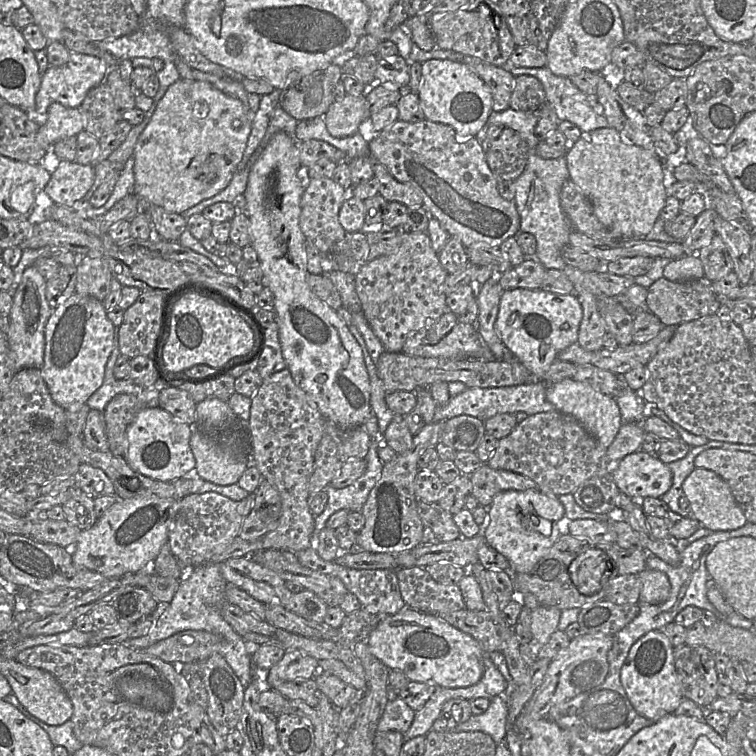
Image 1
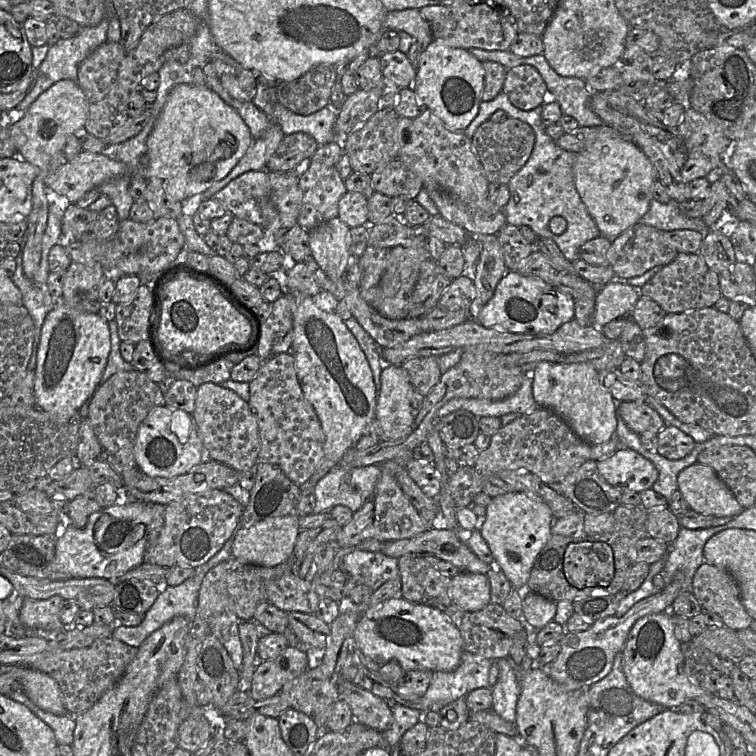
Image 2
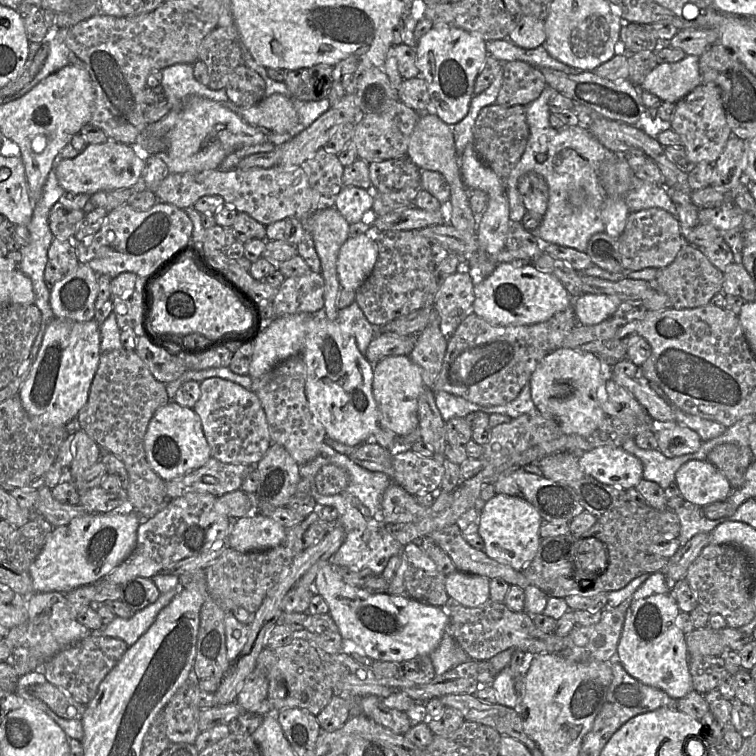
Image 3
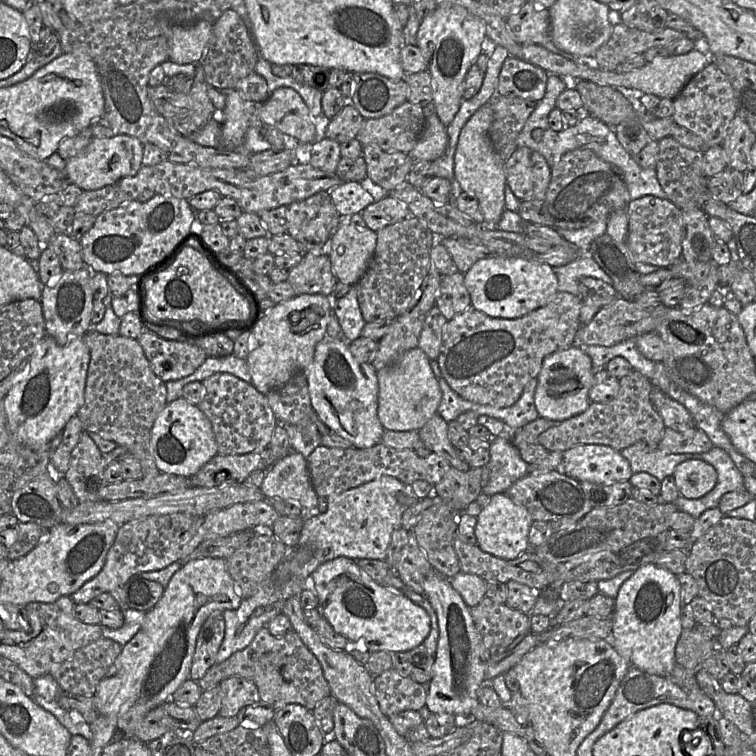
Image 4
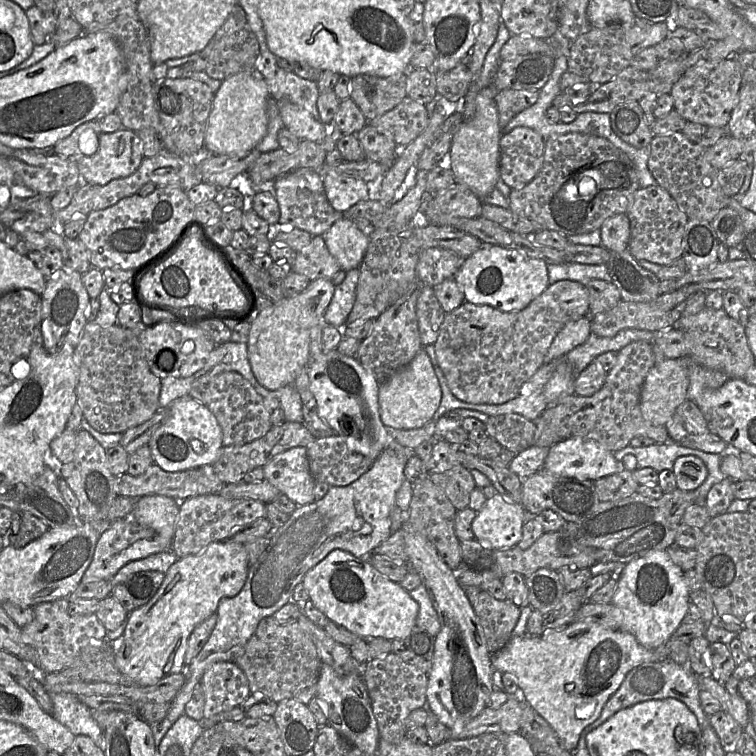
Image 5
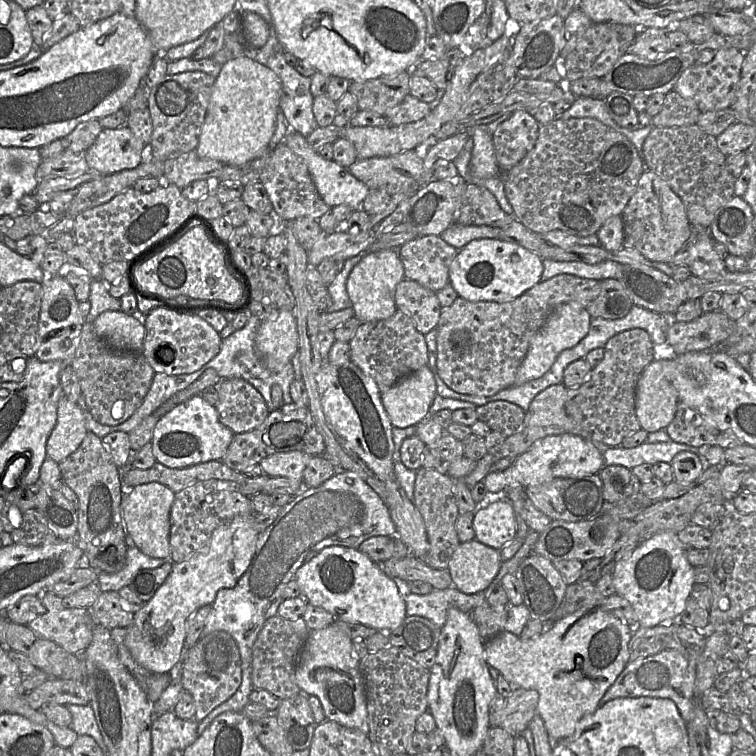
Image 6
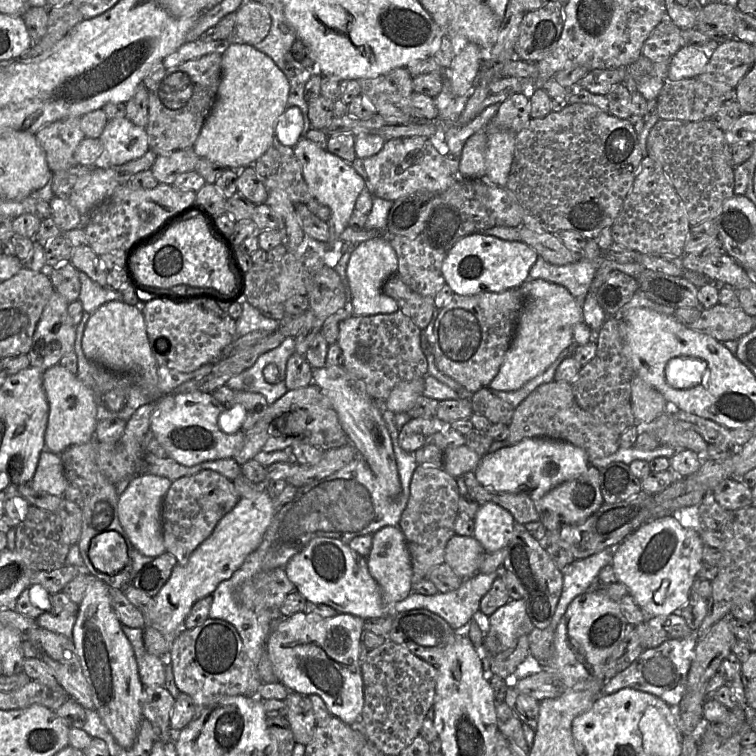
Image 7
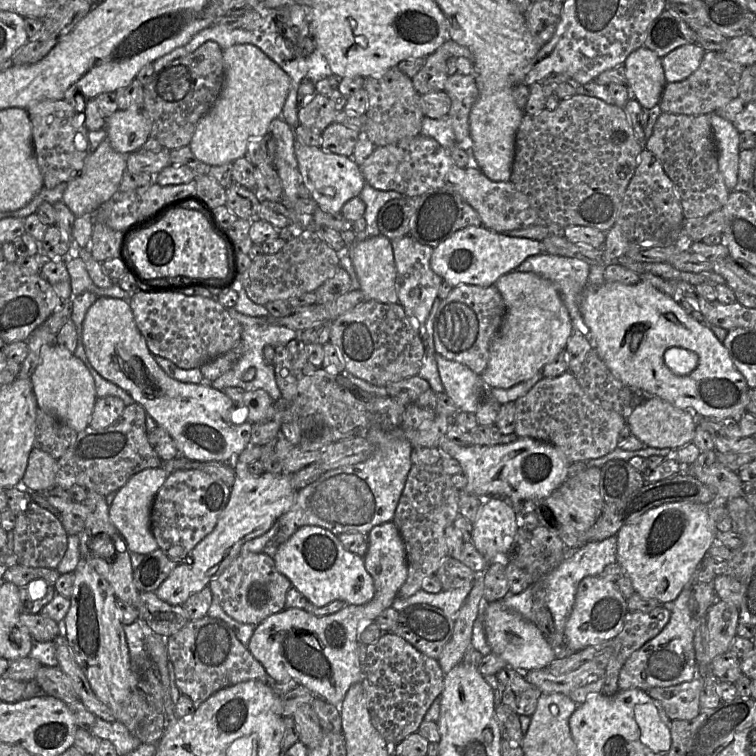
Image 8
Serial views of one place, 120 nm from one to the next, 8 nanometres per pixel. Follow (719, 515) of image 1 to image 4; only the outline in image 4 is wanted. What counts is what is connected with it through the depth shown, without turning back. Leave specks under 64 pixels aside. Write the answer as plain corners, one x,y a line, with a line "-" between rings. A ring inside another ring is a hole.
686,460
678,464
673,473
681,496
697,499
710,492
717,482
715,468
702,460

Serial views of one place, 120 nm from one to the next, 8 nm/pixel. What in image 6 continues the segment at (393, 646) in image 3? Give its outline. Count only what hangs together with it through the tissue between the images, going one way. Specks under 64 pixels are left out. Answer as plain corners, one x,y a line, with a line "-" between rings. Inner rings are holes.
339,545
328,546
304,563
297,570
294,579
308,603
327,610
337,621
359,623
377,631
389,633
399,627
407,616
406,603
398,584
383,571
380,564
358,549

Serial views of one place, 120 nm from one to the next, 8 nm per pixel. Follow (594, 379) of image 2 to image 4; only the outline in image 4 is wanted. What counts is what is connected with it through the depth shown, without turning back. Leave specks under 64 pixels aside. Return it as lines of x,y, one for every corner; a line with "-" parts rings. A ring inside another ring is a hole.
579,346
554,352
543,360
537,376
538,382
534,396
540,417
563,421
584,412
590,402
589,391
593,384
593,369
590,356

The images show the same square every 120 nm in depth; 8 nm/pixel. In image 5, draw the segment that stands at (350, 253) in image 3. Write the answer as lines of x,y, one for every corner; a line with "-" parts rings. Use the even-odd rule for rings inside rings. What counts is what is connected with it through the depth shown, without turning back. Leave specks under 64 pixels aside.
347,217
337,220
321,237
340,269
345,272
359,268
370,241
370,236

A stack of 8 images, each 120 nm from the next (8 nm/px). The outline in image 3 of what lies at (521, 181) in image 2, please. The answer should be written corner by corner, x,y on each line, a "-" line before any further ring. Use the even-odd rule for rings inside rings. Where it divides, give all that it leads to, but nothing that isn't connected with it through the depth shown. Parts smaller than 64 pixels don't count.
568,127
562,131
556,131
556,136
554,137
545,138
545,134
542,134
542,137
543,140
539,143
539,131
537,131
537,136
529,140
521,159
506,179
505,188
509,203
509,218
513,222
522,221
527,210
518,191
518,180
528,172
535,172
544,178
548,186
548,204
540,225
535,230
529,232
537,240
544,240
585,252
589,239
596,233
605,232
605,224
601,216
606,202
603,169
612,161
617,160
618,157
596,140
589,132
588,127

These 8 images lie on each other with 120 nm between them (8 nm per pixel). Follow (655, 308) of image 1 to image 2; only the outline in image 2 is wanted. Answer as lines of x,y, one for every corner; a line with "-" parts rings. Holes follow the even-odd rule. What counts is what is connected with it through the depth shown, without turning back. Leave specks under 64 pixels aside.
699,252
679,253
641,288
641,292
658,303
667,314
714,307
722,297
719,277
707,266

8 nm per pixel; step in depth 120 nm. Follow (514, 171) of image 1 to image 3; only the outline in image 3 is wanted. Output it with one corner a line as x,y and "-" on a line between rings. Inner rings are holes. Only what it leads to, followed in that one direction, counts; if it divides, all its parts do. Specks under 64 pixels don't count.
497,103
481,109
475,123
473,146
480,161
503,182
521,159
529,138
525,106
504,107

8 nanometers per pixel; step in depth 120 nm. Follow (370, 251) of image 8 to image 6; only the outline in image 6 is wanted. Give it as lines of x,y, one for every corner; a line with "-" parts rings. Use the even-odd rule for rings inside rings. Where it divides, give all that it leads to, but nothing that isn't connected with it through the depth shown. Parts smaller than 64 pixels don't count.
382,249
366,254
354,266
347,279
347,292
354,317
364,323
393,316
397,311
396,287
404,279
404,267
396,249

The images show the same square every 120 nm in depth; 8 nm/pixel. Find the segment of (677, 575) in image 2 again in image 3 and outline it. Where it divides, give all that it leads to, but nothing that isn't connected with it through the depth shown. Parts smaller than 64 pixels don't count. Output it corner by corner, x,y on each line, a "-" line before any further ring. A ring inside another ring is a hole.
685,503
674,510
681,524
678,540
680,546
688,542
693,536
699,533
710,533
716,526
725,519
711,520
703,515
702,507
692,503

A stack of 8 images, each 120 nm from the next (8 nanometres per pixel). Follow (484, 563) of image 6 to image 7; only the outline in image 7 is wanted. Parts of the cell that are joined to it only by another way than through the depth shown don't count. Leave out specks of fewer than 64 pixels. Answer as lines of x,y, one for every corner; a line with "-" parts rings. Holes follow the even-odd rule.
453,535
445,548
445,562
463,580
479,573
480,558
485,553
473,536

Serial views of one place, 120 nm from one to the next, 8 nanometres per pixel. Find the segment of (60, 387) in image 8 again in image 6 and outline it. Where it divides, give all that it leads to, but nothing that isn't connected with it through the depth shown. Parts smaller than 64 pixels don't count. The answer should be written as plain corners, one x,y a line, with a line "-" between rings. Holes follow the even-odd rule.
63,395
58,403
56,425
47,440
47,456
59,464
78,449
87,432
82,409

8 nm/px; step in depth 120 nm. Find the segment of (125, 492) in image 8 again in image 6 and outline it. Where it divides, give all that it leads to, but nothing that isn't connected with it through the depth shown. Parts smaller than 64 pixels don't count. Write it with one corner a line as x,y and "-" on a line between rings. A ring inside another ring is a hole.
158,482
137,485
127,496
123,495
124,529
134,545
147,556
170,559
170,511
174,497
169,487

